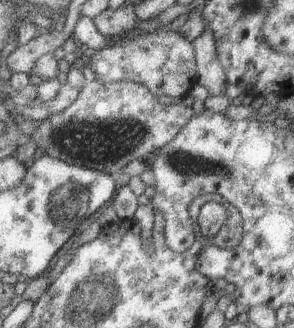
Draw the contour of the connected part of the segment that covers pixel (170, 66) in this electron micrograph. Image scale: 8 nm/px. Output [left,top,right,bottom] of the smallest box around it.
[90,26,198,99]

